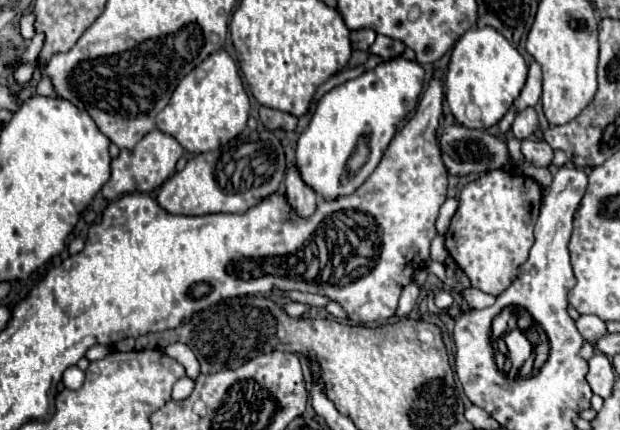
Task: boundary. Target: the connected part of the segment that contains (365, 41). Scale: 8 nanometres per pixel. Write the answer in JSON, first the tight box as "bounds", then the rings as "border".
{"bounds":[352,31,374,49],"border":[[[352,31],[352,47],[354,49],[368,49],[374,43],[374,31]]]}

